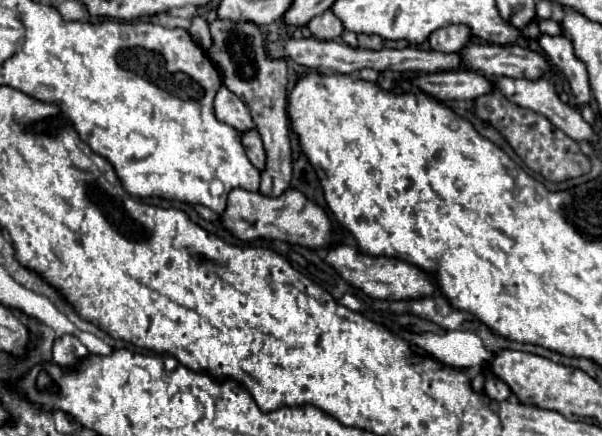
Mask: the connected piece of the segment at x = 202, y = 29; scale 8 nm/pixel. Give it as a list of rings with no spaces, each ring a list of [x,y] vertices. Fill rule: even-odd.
[[[200,16],[192,18],[190,36],[192,36],[192,40],[194,40],[202,50],[208,50],[208,48],[212,46],[212,36],[210,36],[208,24],[206,24],[206,20],[204,20],[204,18],[200,18]]]

